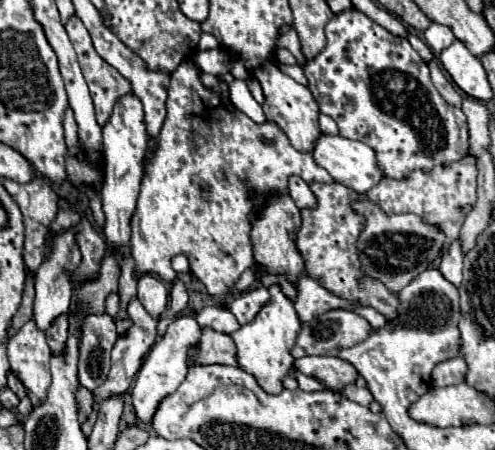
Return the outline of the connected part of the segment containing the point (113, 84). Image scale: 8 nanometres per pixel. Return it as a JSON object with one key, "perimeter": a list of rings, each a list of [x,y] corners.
{"perimeter":[[[72,16],[66,24],[66,32],[70,36],[70,42],[76,50],[84,80],[90,88],[94,106],[96,106],[96,118],[98,124],[106,124],[110,118],[110,112],[114,108],[114,100],[122,96],[122,92],[130,92],[130,82],[116,70],[112,68],[106,60],[102,60],[90,40],[90,34],[82,20],[78,16]]]}

